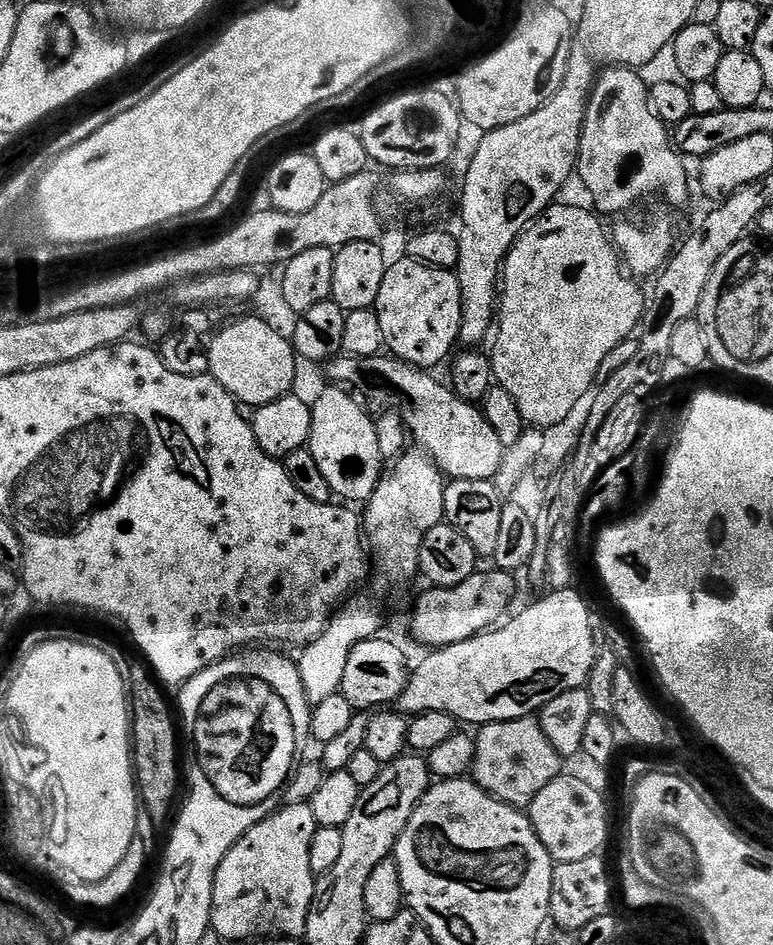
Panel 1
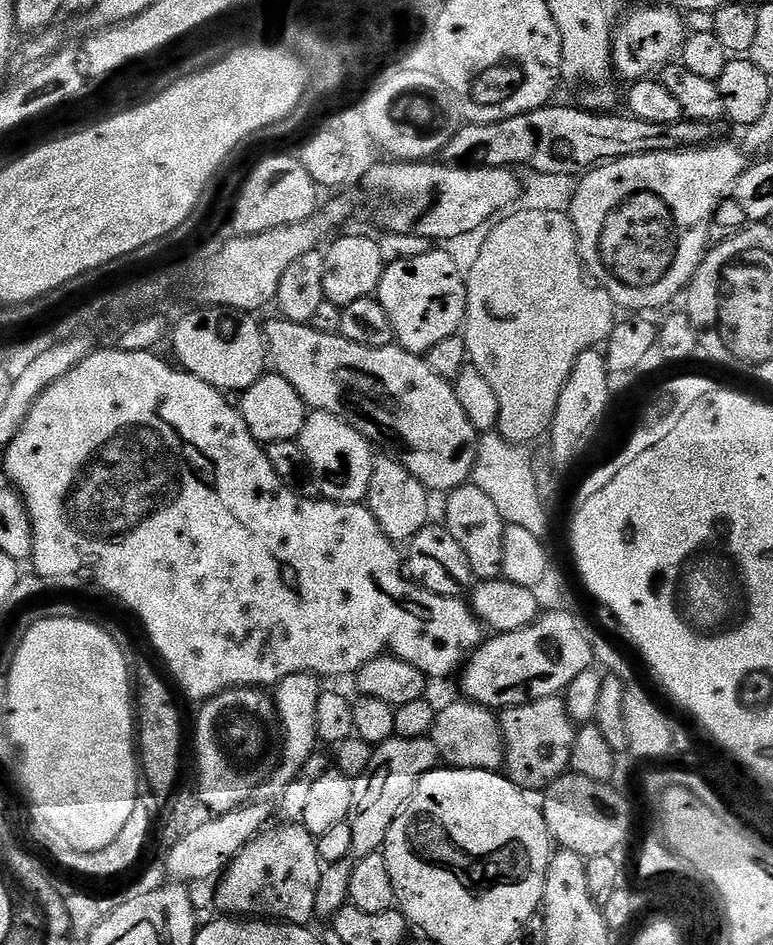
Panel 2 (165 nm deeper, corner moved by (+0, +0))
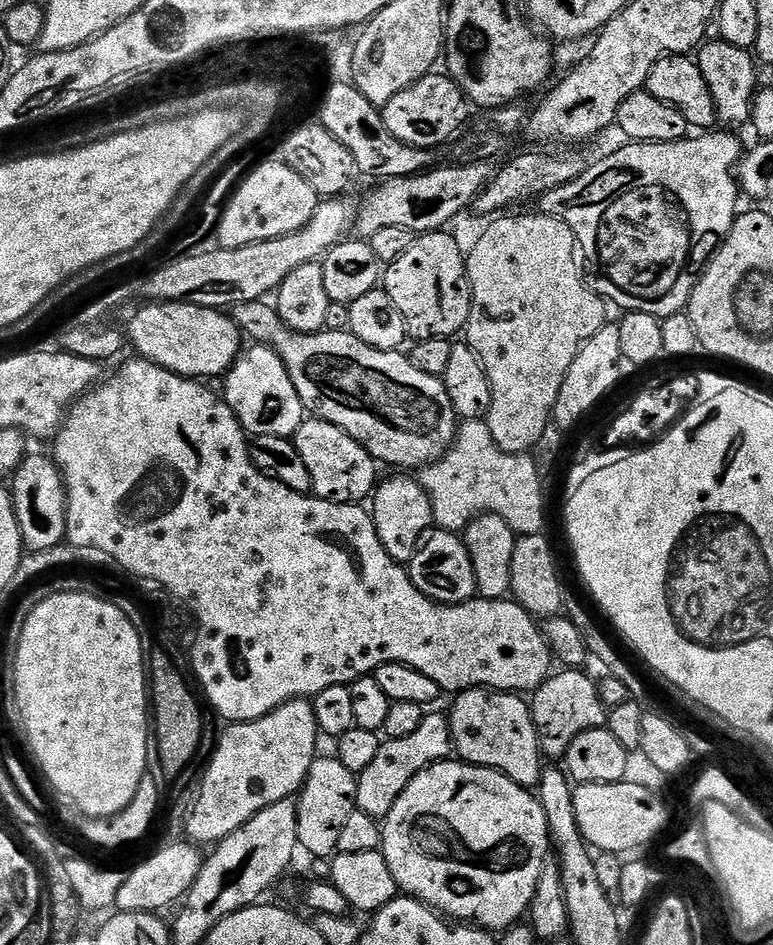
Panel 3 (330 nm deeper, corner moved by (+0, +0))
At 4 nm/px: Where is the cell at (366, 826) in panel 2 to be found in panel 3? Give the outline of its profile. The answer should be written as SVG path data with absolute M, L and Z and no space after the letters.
M429 711L422 718L422 726L418 726L414 734L408 735L407 738L385 739L380 745L374 762L370 762L366 770L359 772L356 781L357 809L377 818L388 816L394 802L398 802L402 790L410 786L412 779L423 768L449 759L453 752L452 731L448 725L447 715L443 711L441 713Z

